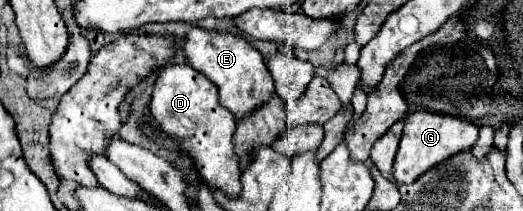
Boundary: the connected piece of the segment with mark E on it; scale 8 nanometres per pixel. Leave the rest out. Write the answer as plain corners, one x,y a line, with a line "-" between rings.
195,27
189,29
183,39
183,53
193,69
205,73
219,87
221,105
227,107
237,119
263,105
275,91
275,83
269,75
269,69
265,67
263,55
241,35

